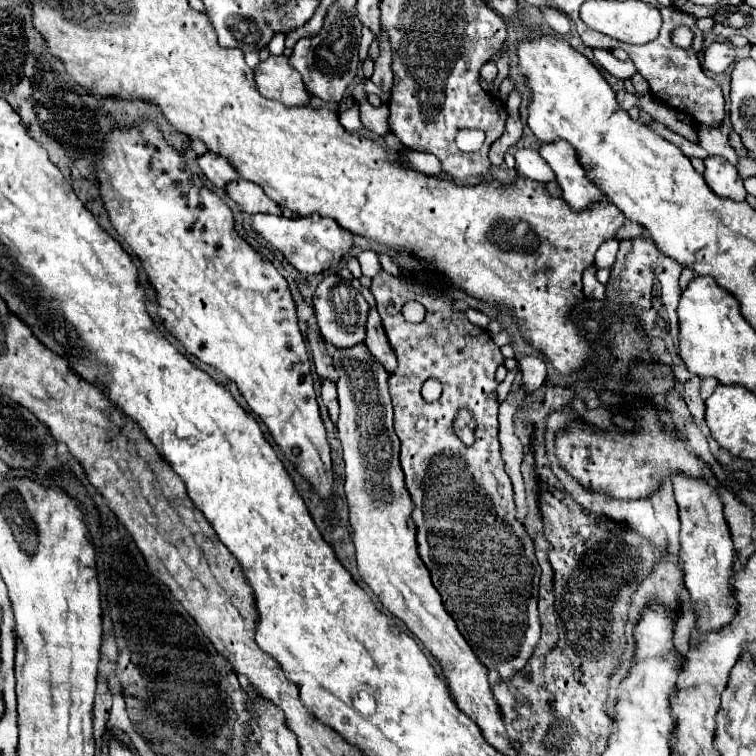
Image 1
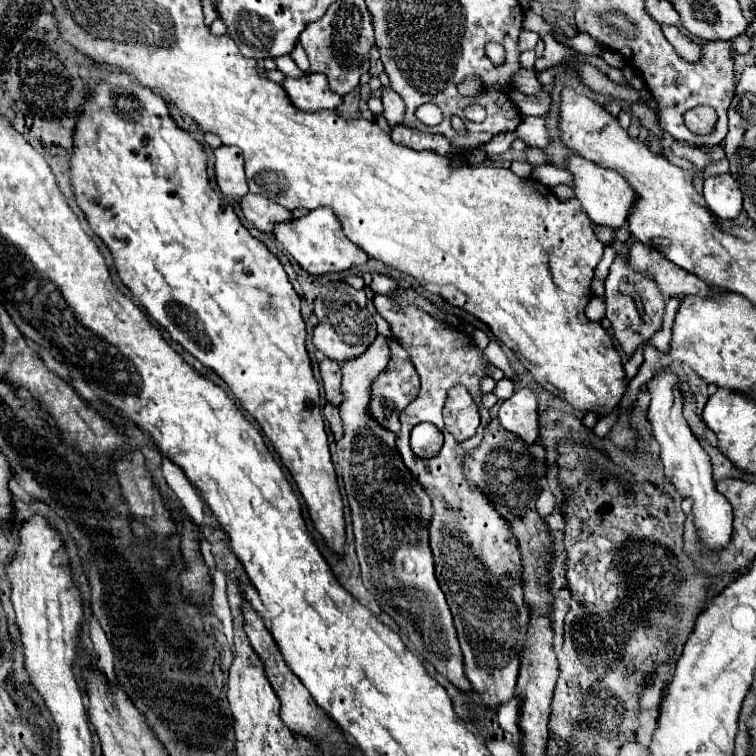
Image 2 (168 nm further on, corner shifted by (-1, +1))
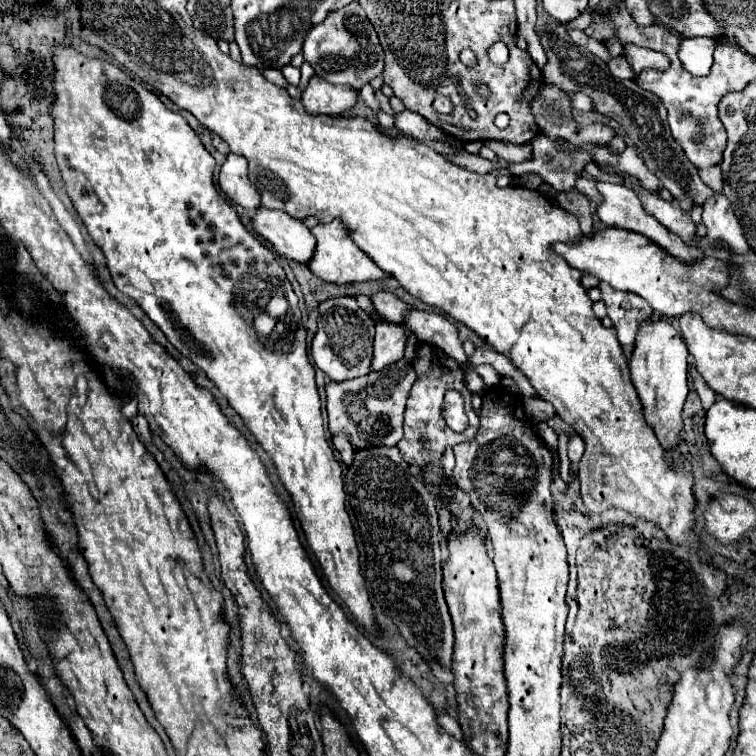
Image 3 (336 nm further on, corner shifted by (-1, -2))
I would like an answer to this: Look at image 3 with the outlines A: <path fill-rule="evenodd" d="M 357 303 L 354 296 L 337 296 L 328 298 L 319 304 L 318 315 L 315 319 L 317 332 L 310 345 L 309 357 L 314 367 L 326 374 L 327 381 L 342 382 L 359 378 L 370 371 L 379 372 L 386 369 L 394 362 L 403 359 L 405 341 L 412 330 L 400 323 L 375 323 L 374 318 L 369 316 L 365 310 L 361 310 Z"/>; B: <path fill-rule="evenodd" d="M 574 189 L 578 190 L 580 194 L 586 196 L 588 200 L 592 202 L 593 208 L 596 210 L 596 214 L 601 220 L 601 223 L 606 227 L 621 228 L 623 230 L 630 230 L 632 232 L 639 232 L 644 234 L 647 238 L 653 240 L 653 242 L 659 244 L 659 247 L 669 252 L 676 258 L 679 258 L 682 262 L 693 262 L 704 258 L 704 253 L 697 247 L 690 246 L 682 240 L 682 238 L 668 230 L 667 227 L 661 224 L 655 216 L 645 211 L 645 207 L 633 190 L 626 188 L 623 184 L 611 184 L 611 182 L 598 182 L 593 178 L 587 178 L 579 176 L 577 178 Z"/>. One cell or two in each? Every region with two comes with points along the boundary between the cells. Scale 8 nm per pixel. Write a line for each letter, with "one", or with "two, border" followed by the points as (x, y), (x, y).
A: two, border (376, 323), (373, 347), (370, 370)
B: two, border (597, 181), (595, 187), (601, 199), (595, 208)

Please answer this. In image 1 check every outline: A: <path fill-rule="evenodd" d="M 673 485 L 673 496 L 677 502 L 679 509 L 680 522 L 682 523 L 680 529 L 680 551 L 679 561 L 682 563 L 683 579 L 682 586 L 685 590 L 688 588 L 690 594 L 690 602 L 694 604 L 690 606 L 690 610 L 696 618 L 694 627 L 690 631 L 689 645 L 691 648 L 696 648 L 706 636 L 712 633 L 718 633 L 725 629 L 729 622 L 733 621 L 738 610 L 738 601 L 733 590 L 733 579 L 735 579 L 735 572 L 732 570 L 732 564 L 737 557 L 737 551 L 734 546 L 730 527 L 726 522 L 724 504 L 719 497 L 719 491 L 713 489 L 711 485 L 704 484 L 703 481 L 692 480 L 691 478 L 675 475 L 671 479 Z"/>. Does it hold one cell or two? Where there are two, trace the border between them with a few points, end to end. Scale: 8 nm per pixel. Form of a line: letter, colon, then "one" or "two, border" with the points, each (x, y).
A: one

